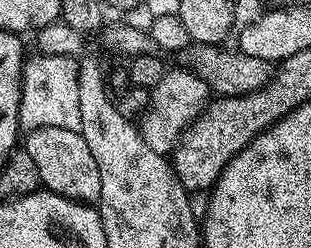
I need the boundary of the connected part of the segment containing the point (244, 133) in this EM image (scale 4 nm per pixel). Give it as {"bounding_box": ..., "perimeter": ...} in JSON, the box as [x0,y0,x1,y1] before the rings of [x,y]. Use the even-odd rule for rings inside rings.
{"bounding_box":[172,89,287,193],"perimeter":[[[259,89],[246,95],[217,96],[184,130],[174,151],[172,166],[187,191],[197,193],[213,187],[232,157],[238,155],[260,132],[266,131],[287,115],[282,107],[278,107],[278,115],[270,115],[270,119],[266,119],[266,123],[258,127],[258,95],[262,95]]]}

